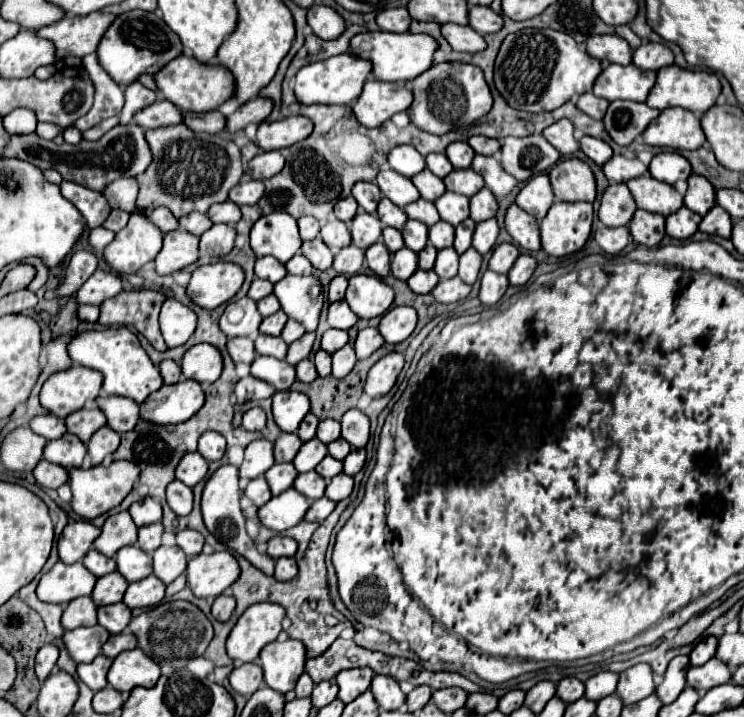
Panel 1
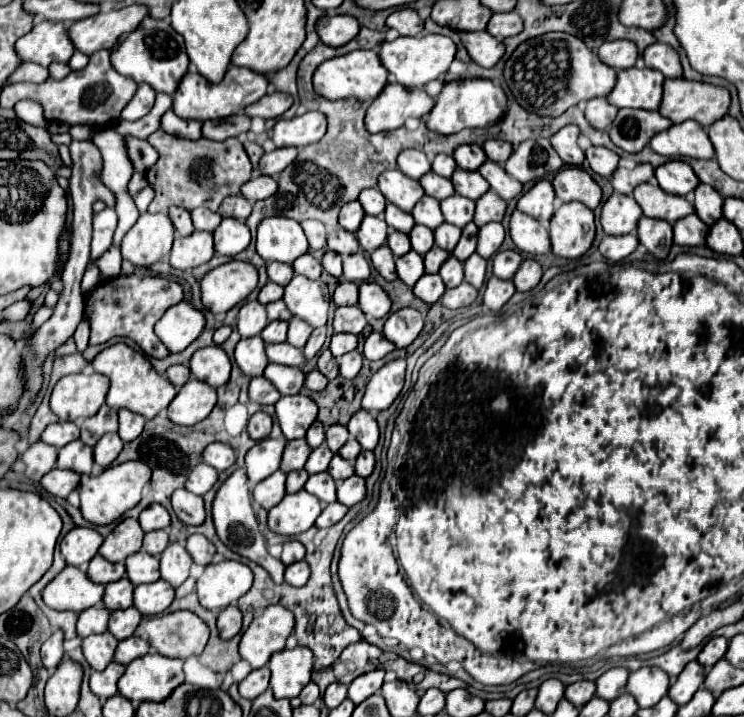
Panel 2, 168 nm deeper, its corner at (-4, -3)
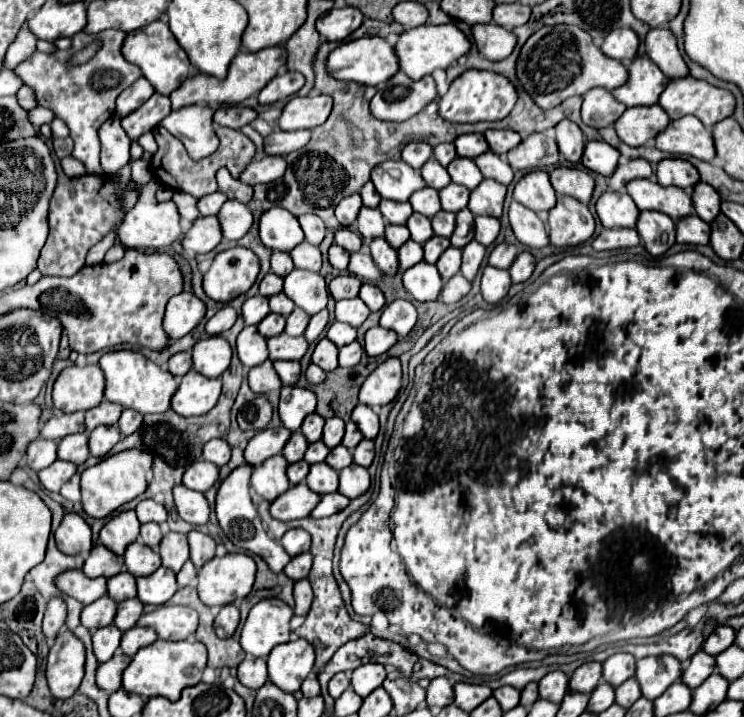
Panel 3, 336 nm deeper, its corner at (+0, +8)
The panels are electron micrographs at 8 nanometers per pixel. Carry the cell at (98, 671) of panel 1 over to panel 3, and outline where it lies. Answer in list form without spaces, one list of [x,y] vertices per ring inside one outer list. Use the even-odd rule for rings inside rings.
[[[117,650],[115,656],[109,662],[99,664],[99,668],[97,668],[97,684],[99,684],[99,688],[107,690],[109,694],[117,692],[121,688],[121,674],[129,666],[129,662],[131,662],[131,658],[125,656],[121,650]]]

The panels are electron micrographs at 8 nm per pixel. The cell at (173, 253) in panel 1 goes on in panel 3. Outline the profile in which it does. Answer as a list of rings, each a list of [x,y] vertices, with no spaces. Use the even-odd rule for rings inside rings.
[[[201,216],[183,236],[183,248],[193,254],[207,254],[221,242],[221,224],[217,216]]]

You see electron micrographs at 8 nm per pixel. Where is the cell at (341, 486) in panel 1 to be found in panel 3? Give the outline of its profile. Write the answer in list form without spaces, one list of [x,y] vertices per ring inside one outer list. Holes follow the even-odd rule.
[[[351,464],[339,472],[339,492],[347,498],[357,498],[369,488],[369,472],[363,466]]]

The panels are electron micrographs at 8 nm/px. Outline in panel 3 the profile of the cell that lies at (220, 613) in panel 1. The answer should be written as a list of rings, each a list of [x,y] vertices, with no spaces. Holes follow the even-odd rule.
[[[233,604],[223,606],[215,618],[215,634],[219,638],[231,638],[237,626],[239,626],[239,610]]]

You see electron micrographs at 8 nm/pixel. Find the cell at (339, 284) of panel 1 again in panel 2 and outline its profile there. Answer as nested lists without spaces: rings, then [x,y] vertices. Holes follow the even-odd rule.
[[[343,281],[337,285],[333,301],[335,305],[357,305],[357,297],[359,297],[357,285],[351,281]]]

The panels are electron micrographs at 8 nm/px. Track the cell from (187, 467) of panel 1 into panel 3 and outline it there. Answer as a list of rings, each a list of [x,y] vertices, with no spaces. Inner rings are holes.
[[[207,460],[193,462],[183,474],[183,484],[195,492],[207,492],[219,478],[219,468]]]

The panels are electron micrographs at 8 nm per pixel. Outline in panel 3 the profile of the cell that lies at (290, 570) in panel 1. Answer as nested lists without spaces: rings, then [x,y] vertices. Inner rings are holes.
[[[303,552],[303,554],[295,556],[295,558],[285,566],[285,574],[287,574],[291,580],[303,580],[303,578],[307,578],[307,574],[309,574],[309,570],[311,570],[311,564],[313,564],[311,552]]]

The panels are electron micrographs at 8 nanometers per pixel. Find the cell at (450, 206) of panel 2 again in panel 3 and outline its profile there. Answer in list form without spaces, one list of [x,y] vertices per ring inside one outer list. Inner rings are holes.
[[[451,182],[443,190],[439,190],[443,210],[447,210],[447,212],[459,212],[459,210],[463,210],[467,206],[467,202],[469,202],[469,194],[471,192],[465,186],[459,186],[459,184]]]

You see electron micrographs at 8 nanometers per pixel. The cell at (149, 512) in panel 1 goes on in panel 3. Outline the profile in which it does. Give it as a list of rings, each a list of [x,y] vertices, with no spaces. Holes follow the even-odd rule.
[[[143,500],[143,502],[139,502],[139,506],[135,508],[135,512],[137,512],[137,518],[139,518],[141,524],[145,524],[145,522],[157,522],[157,524],[161,524],[161,522],[167,520],[165,506],[157,504],[155,500]]]

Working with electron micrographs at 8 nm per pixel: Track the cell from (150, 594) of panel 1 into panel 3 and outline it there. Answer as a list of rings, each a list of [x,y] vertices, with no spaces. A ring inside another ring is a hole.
[[[161,566],[157,572],[153,572],[149,576],[143,576],[143,578],[137,578],[137,588],[139,588],[137,598],[143,604],[161,606],[167,600],[171,600],[171,596],[177,592],[175,572]]]

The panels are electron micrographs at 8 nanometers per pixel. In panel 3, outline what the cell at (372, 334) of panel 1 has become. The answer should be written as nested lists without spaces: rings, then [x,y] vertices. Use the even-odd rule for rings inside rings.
[[[375,326],[367,330],[365,334],[365,352],[369,356],[381,356],[385,354],[393,344],[397,342],[397,334],[391,330],[385,330],[381,326]]]

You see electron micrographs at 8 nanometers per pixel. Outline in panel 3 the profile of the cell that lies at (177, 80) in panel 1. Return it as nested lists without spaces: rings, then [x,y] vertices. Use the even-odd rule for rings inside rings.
[[[275,46],[275,48],[263,48],[263,52],[245,52],[241,50],[231,66],[229,66],[229,76],[225,80],[217,80],[213,76],[207,76],[207,74],[197,74],[195,78],[189,78],[187,82],[183,82],[175,92],[171,92],[171,106],[173,110],[179,110],[183,106],[189,106],[189,104],[199,104],[199,102],[205,102],[205,104],[235,104],[235,102],[241,102],[249,96],[257,96],[261,92],[261,88],[271,80],[275,78],[275,74],[279,72],[279,68],[285,66],[287,62],[287,52],[283,52],[283,46]]]

